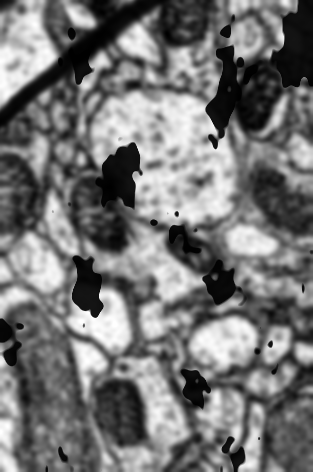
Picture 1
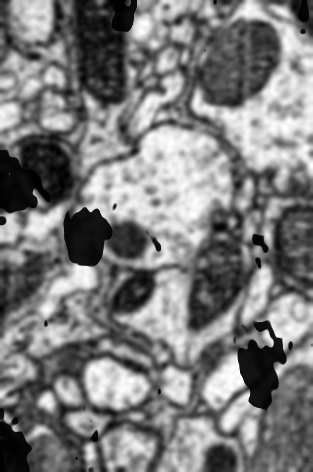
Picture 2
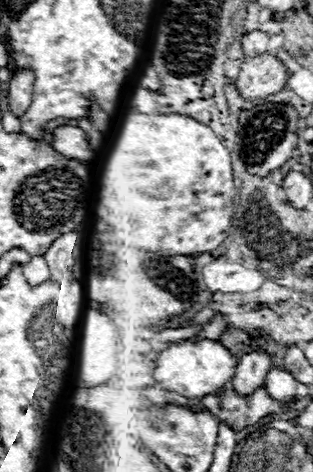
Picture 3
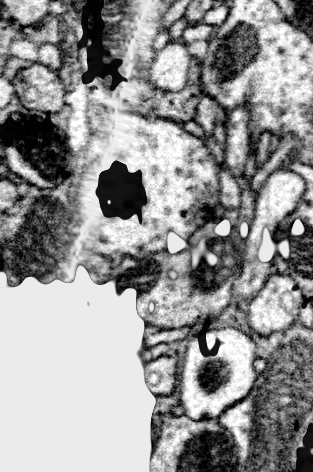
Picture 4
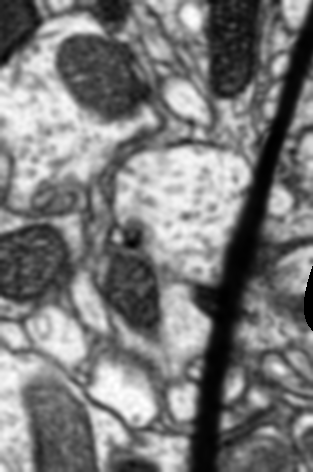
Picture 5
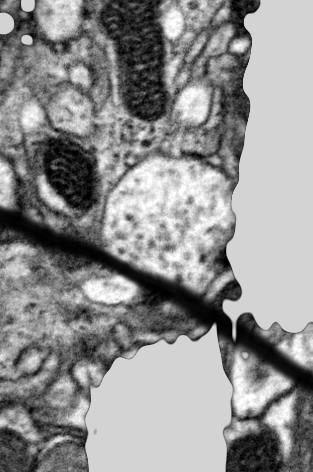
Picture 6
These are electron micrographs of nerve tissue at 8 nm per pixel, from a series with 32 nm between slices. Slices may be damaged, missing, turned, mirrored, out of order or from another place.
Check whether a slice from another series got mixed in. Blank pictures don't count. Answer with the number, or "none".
none

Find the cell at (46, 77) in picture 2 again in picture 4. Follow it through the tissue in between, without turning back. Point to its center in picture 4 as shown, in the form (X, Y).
(50, 54)

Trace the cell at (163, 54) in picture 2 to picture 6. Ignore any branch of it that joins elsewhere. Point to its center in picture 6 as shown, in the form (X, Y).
(219, 45)

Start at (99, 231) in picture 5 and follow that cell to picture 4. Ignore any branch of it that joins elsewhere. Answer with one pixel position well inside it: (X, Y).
(229, 197)

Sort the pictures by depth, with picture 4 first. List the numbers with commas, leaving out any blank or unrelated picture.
4, 6, 3, 1, 5, 2

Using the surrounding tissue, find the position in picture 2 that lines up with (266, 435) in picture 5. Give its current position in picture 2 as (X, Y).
(41, 432)

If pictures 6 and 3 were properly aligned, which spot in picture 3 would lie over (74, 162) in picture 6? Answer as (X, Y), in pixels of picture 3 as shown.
(259, 121)

